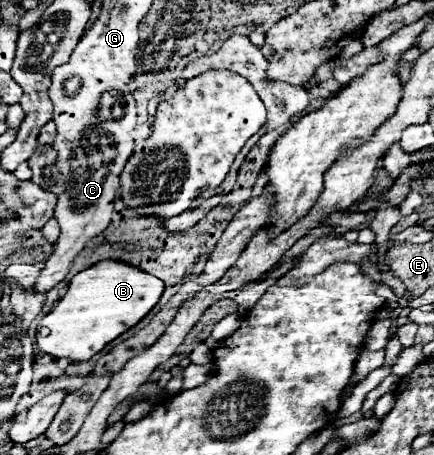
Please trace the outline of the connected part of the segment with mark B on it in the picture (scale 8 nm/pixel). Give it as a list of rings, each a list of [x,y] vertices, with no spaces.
[[[104,259],[76,273],[68,283],[66,295],[38,323],[36,343],[42,353],[66,357],[70,361],[88,361],[118,335],[134,327],[160,299],[164,283],[118,259]]]

